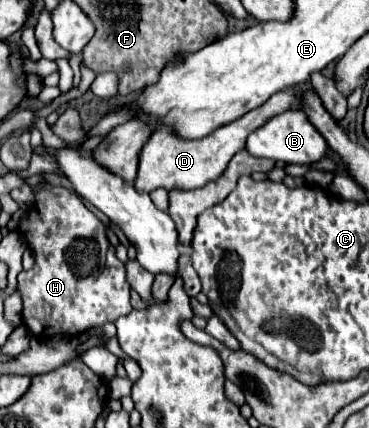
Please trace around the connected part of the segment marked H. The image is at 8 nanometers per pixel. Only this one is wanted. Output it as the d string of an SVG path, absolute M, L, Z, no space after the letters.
M43 185L35 191L35 205L29 211L29 219L19 227L19 233L25 237L35 255L35 265L29 271L19 273L17 291L23 299L23 323L33 335L59 335L59 333L83 333L87 329L99 327L107 321L117 321L123 315L131 313L129 305L129 283L125 277L125 265L117 259L115 247L105 237L105 225L73 195L69 189Z

